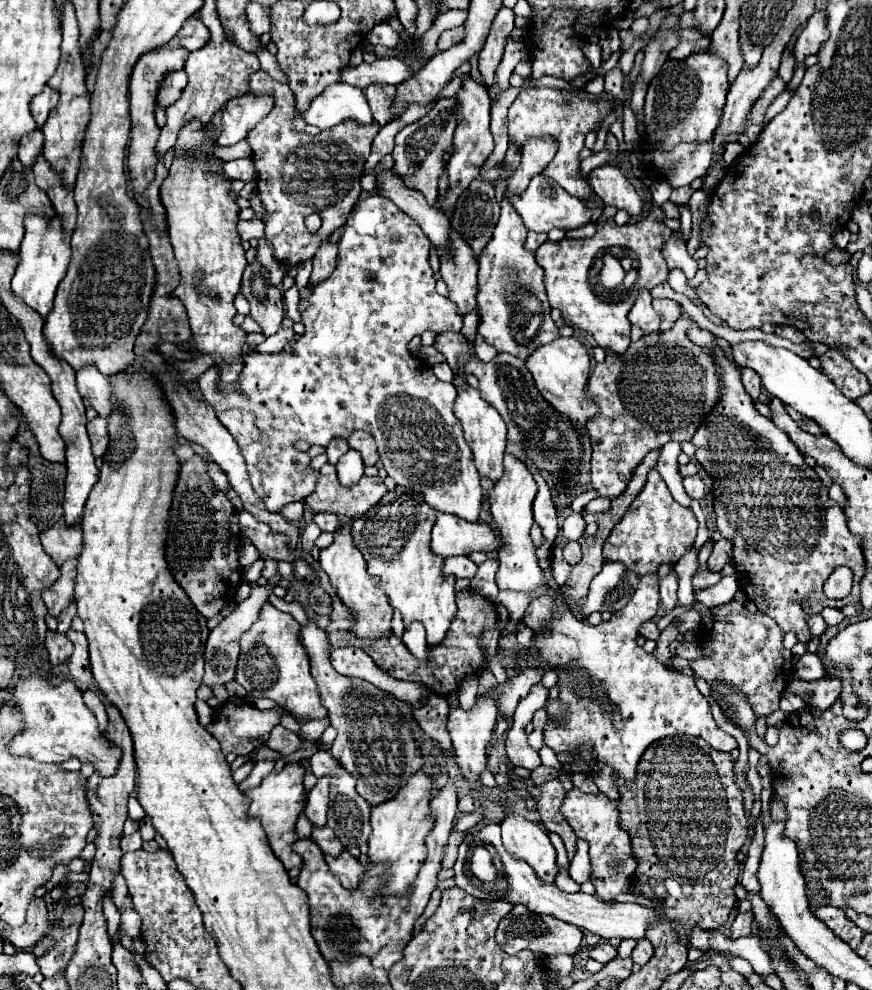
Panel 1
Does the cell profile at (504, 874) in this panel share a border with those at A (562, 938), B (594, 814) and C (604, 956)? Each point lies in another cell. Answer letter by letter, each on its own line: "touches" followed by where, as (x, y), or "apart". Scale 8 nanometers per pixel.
A: touches (550, 915)
B: touches (604, 900)
C: touches (610, 940)

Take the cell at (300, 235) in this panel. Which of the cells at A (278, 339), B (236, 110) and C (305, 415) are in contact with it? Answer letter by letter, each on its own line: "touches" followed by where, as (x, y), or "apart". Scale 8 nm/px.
A: apart
B: touches (266, 114)
C: touches (349, 212)

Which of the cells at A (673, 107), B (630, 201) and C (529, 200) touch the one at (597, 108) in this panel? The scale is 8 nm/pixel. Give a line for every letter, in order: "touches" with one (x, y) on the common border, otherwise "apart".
A: apart
B: touches (590, 185)
C: touches (562, 188)

